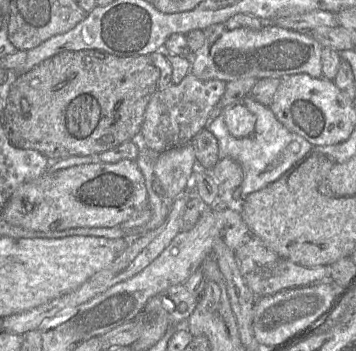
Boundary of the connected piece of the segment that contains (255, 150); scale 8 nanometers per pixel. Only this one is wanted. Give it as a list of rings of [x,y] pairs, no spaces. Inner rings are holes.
[[[250,95],[243,98],[245,106],[256,117],[255,130],[252,135],[244,138],[233,137],[225,124],[224,111],[212,122],[208,123],[206,128],[217,138],[219,147],[219,159],[231,158],[238,162],[243,170],[243,181],[236,193],[237,200],[241,200],[252,192],[258,191],[272,182],[278,180],[285,172],[287,172],[299,159],[310,151],[313,145],[302,136],[287,129],[274,115],[270,107],[265,106]],[[291,142],[298,142],[300,150],[288,156],[276,167],[272,167],[271,163],[283,151],[283,149]]]

